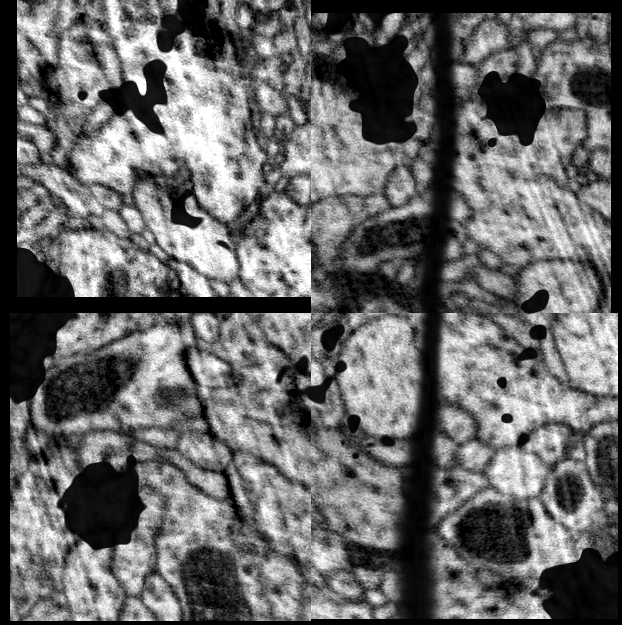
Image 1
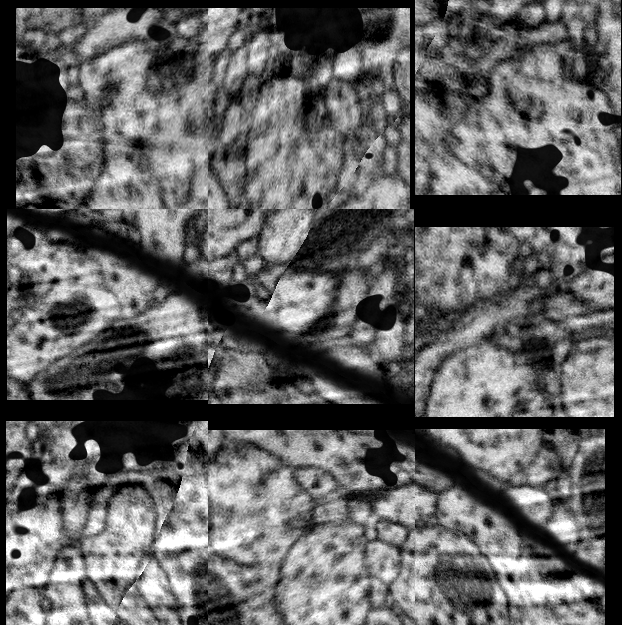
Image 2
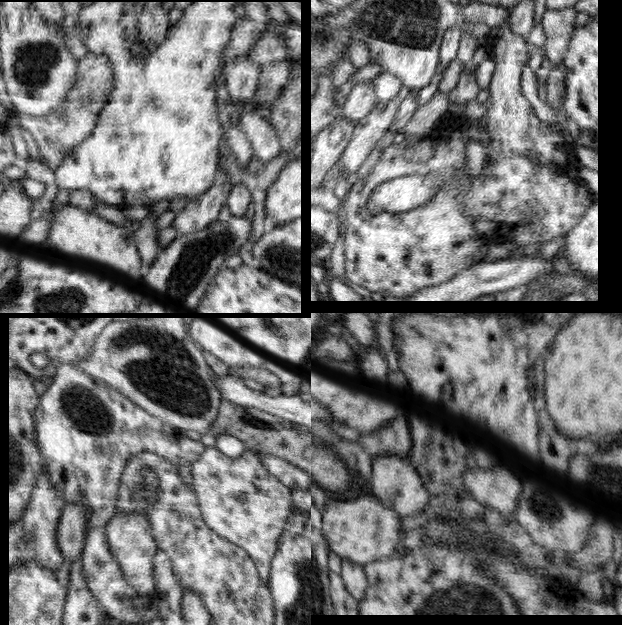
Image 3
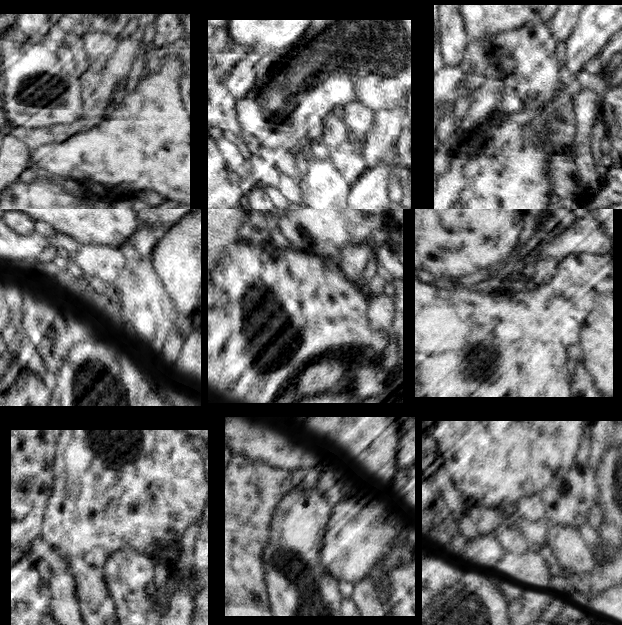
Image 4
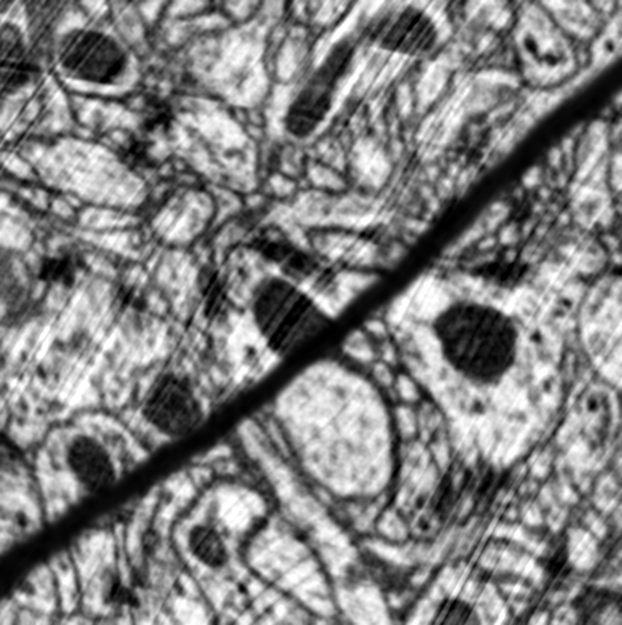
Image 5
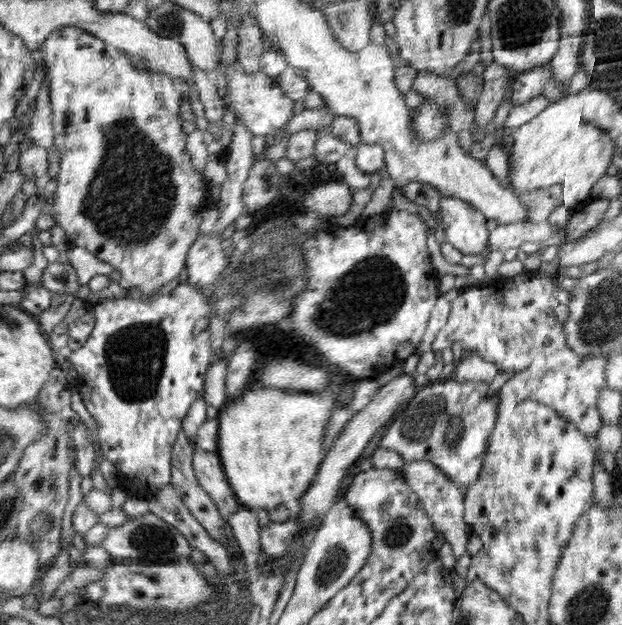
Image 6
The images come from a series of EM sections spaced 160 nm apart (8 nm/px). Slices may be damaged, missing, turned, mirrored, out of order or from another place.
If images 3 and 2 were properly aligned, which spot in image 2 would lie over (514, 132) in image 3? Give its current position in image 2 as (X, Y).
(550, 113)

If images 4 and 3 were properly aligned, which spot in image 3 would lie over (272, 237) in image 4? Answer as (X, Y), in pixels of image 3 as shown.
(245, 263)

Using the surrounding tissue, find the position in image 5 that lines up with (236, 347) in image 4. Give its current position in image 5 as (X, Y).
(278, 335)

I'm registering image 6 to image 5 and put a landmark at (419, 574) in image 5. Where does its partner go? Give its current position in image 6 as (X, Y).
(229, 560)

